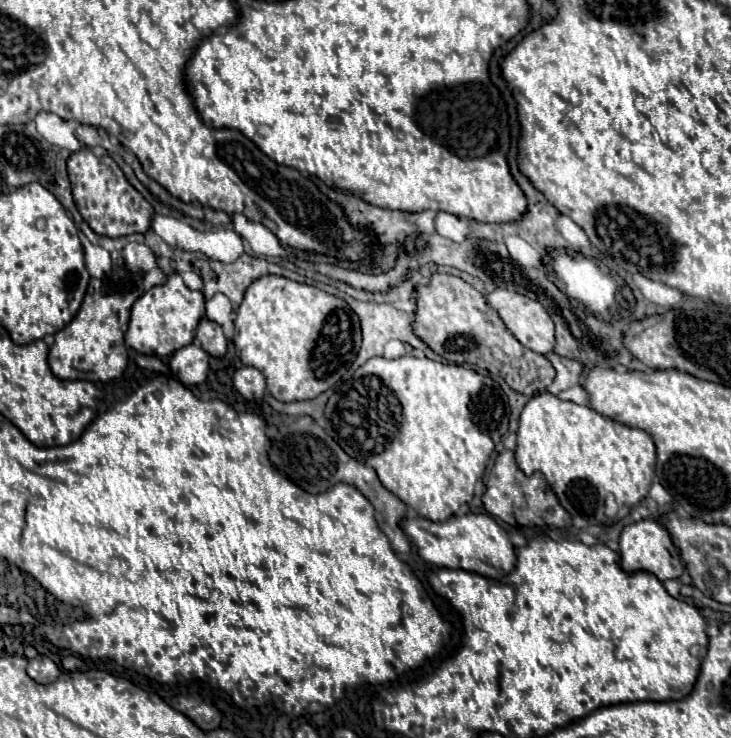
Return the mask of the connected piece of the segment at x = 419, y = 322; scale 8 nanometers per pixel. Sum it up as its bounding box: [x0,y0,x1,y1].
[414,273,556,397]

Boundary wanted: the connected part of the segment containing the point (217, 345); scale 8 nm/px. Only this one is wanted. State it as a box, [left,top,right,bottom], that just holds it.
[196,317,226,357]

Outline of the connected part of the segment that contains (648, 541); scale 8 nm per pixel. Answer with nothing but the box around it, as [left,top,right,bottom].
[620,519,684,581]

